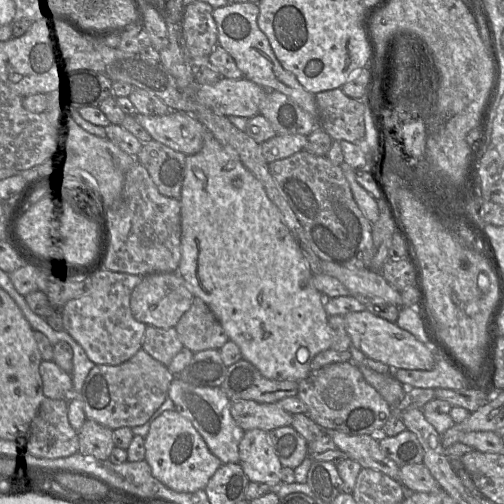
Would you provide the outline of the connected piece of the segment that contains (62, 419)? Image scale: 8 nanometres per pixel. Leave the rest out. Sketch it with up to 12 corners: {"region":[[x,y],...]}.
{"region":[[45,399],[20,438],[44,459],[79,452],[68,400]]}

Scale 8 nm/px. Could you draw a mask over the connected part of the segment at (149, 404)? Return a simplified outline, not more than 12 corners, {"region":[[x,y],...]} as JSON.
{"region":[[140,349],[95,365],[80,398],[107,428],[140,426],[175,376]]}

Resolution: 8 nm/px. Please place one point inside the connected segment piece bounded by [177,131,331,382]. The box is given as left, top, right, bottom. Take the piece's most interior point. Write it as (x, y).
(238, 255)

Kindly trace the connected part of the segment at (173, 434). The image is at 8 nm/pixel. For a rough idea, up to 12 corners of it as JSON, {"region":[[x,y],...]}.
{"region":[[175,410],[144,437],[152,475],[176,492],[203,490],[221,466]]}

